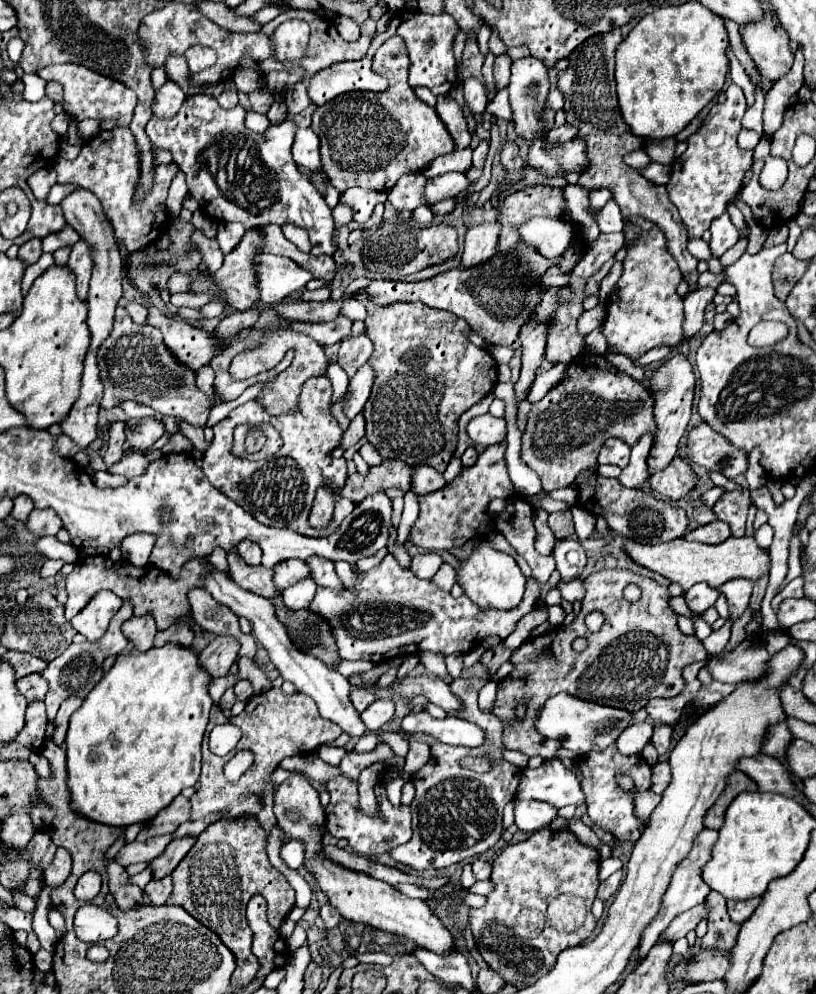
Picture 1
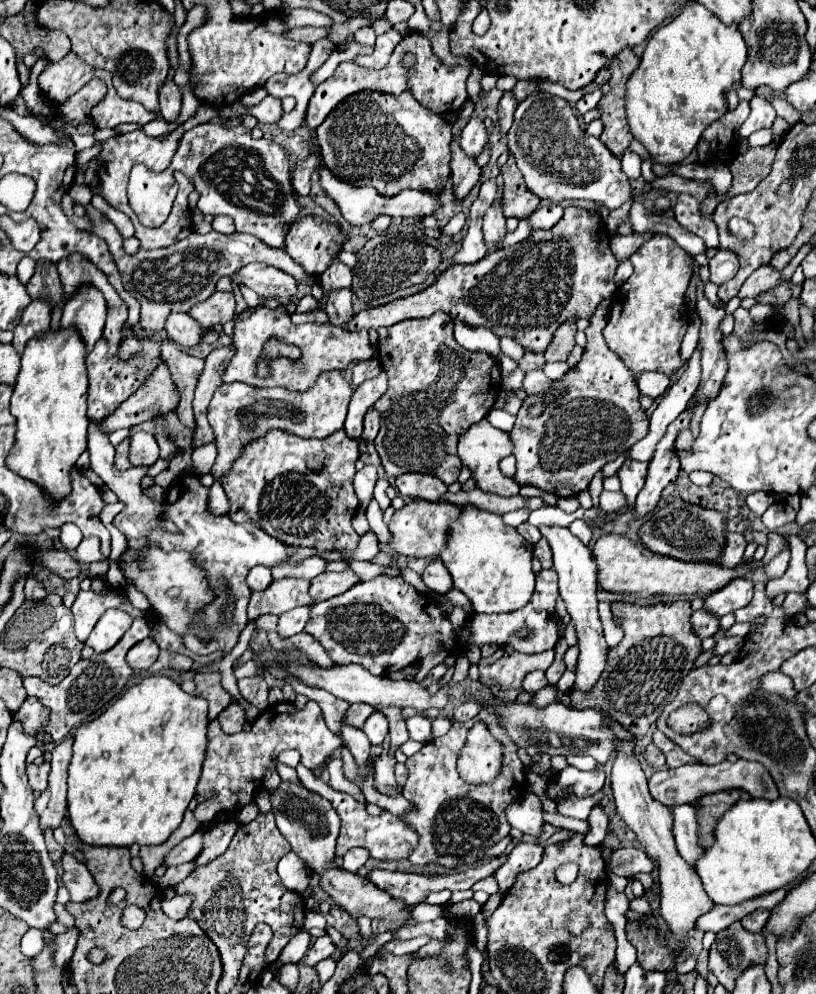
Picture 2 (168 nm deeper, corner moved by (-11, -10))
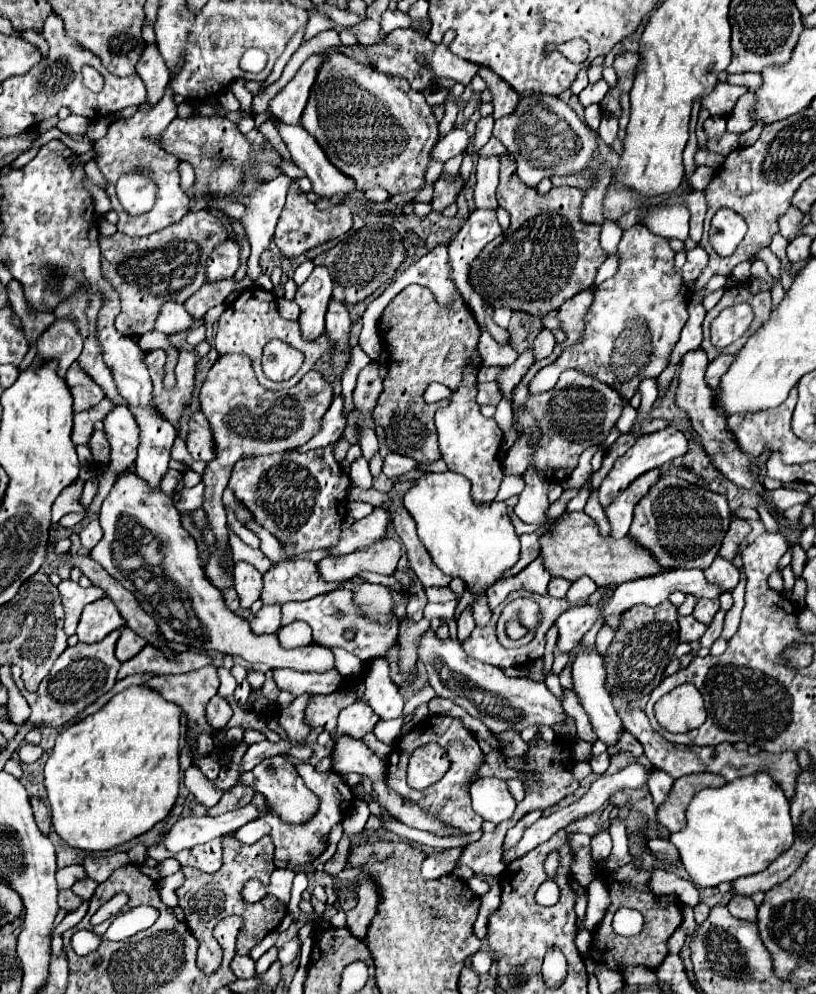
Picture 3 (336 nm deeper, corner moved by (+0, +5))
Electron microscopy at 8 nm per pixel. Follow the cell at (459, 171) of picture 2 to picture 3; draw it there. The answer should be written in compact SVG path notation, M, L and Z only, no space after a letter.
M461 173L455 175L453 179L439 177L439 179L435 181L435 193L433 193L433 201L431 201L433 209L435 209L435 211L443 211L447 205L455 203L457 193L461 191L461 187L463 187L463 177L461 177Z

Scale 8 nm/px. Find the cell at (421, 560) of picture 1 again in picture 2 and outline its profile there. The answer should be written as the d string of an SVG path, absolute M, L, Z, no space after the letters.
M432 560L424 572L422 572L422 580L424 584L432 590L432 592L438 592L438 594L446 594L452 590L452 578L448 576L448 570L440 564L440 560Z

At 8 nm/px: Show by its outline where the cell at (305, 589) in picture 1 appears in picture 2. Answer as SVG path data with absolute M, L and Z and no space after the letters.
M296 608L296 610L288 610L280 616L276 632L280 638L290 638L294 634L300 634L308 622L310 616L310 608Z

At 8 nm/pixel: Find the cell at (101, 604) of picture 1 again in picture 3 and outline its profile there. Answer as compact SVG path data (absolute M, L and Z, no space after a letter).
M103 597L103 599L89 603L83 609L81 621L77 627L77 635L79 635L79 641L83 643L95 643L107 637L113 629L119 629L123 625L125 621L119 615L113 601L109 601L109 597Z

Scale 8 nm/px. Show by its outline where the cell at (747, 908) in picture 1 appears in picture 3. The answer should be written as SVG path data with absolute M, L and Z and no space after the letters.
M733 897L727 907L729 907L731 915L737 919L745 919L745 921L757 919L757 907L751 897Z

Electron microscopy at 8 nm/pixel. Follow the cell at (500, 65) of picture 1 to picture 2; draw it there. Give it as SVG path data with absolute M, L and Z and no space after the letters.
M512 92L504 94L500 104L498 104L498 128L500 128L500 134L506 136L506 132L510 130L512 126L512 118L514 118L514 110L516 110L516 100L512 100Z

